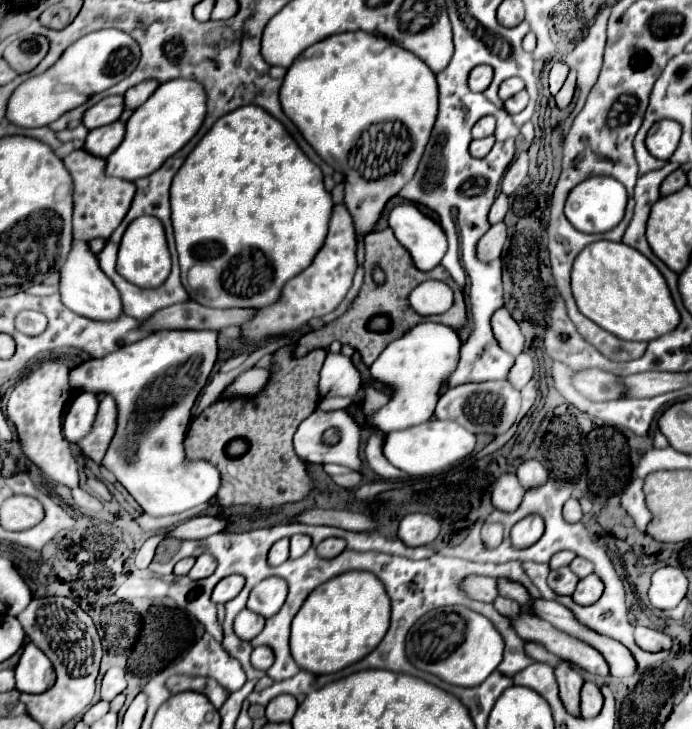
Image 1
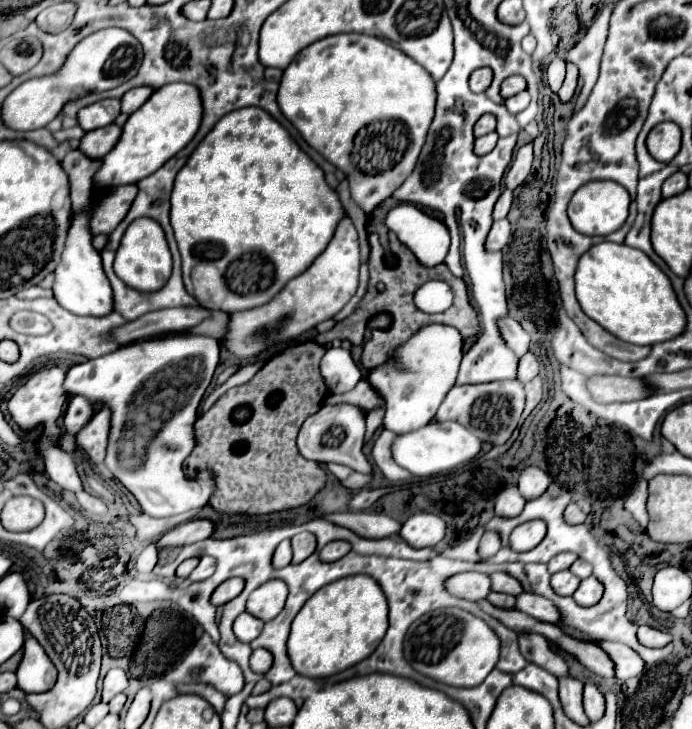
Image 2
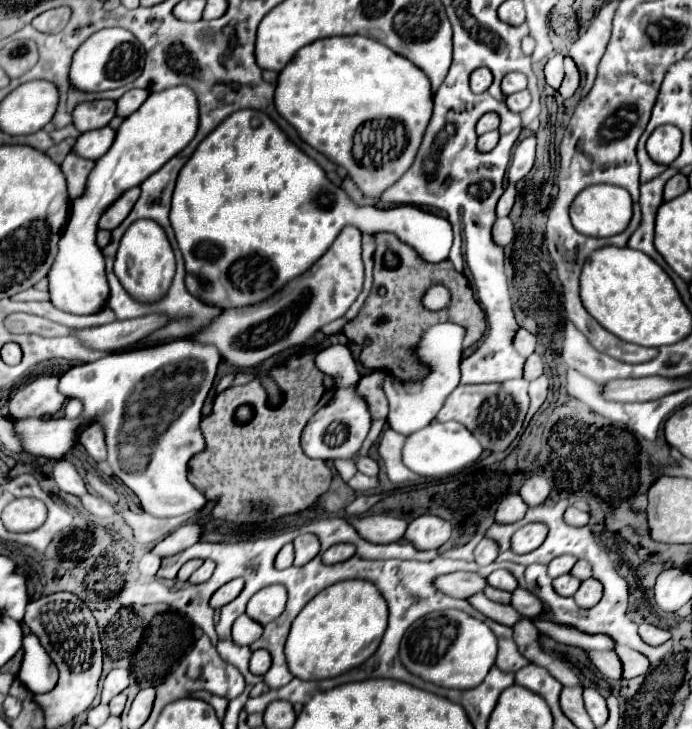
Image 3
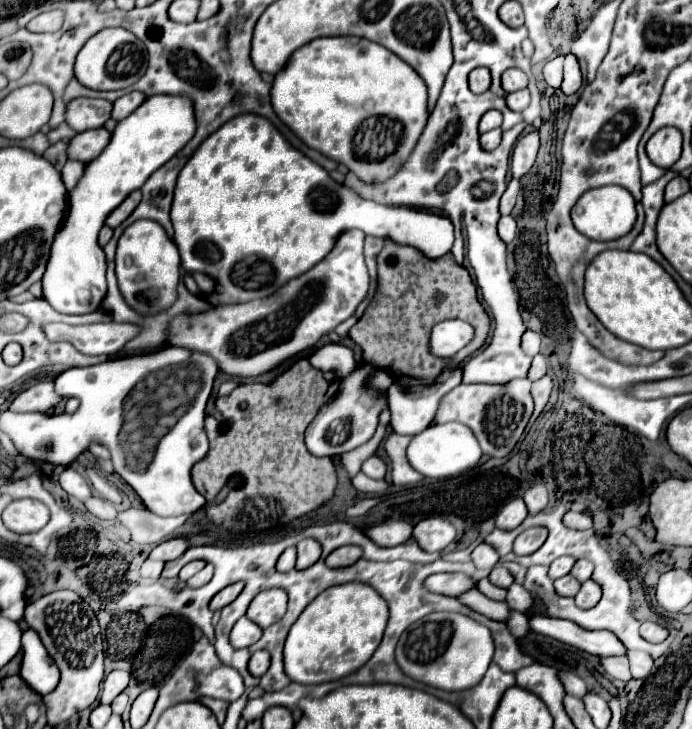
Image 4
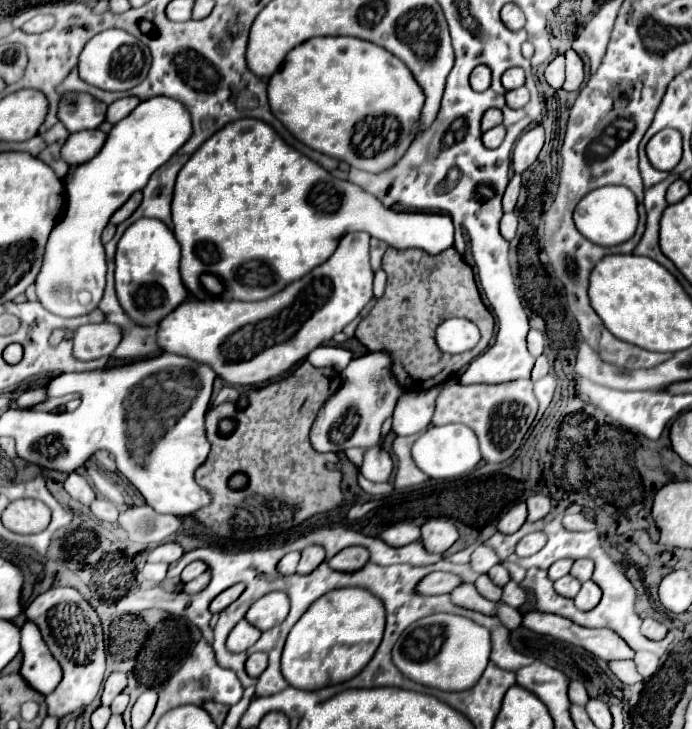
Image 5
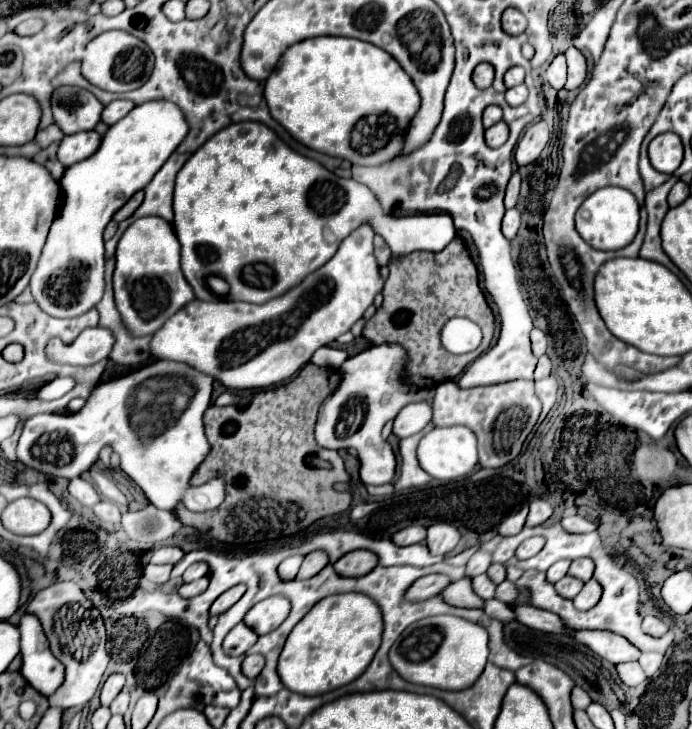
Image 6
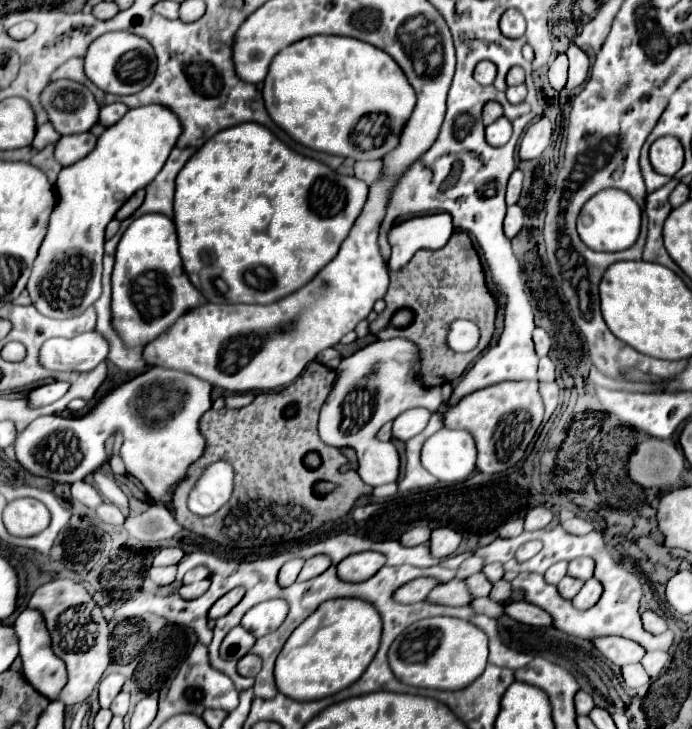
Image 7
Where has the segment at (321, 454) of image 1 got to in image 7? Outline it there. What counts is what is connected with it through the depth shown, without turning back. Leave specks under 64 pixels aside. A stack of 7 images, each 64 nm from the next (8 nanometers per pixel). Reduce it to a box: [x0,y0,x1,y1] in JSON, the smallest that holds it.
[318,338,442,486]

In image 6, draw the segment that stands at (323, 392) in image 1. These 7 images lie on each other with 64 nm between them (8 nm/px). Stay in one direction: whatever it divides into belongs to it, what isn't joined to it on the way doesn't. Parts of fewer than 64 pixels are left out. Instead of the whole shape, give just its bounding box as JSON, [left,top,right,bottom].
[312,346,348,368]

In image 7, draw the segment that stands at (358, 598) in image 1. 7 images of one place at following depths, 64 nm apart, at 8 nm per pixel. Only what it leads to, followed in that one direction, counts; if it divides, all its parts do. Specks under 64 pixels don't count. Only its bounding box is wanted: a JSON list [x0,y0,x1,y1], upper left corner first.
[276,598,382,702]

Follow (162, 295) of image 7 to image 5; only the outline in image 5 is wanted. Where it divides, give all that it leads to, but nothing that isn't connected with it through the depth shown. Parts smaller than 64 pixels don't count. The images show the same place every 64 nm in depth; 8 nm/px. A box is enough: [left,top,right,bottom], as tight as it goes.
[114,218,190,328]

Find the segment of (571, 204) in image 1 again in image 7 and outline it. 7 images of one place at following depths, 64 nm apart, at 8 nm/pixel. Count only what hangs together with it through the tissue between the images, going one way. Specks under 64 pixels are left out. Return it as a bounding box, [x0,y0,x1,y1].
[578,190,642,252]

